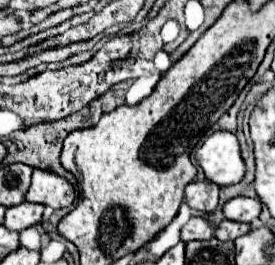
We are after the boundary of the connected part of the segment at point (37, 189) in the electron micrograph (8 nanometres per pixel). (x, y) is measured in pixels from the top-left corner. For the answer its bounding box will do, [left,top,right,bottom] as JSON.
[25,168,75,208]

